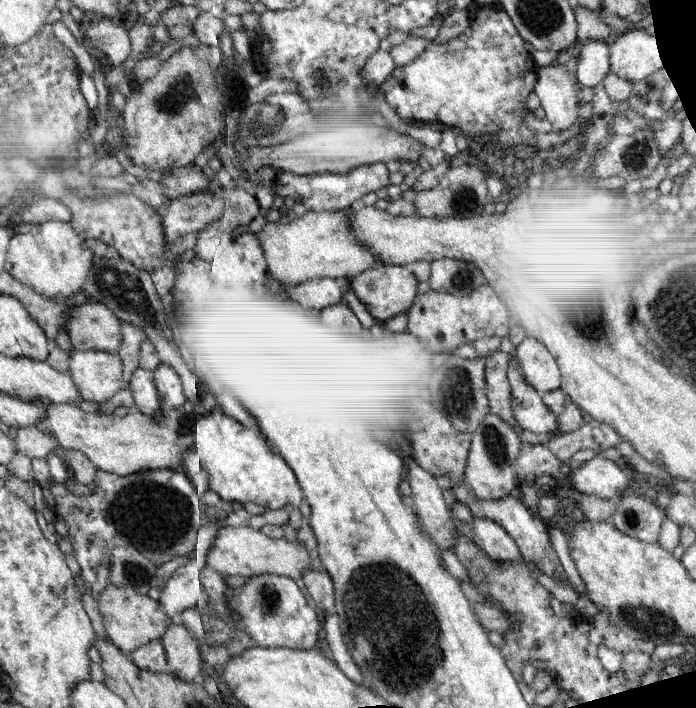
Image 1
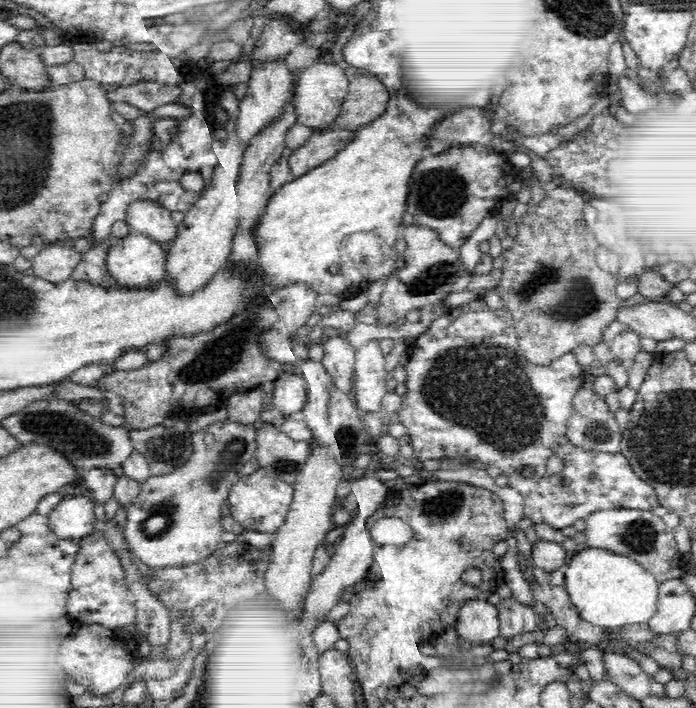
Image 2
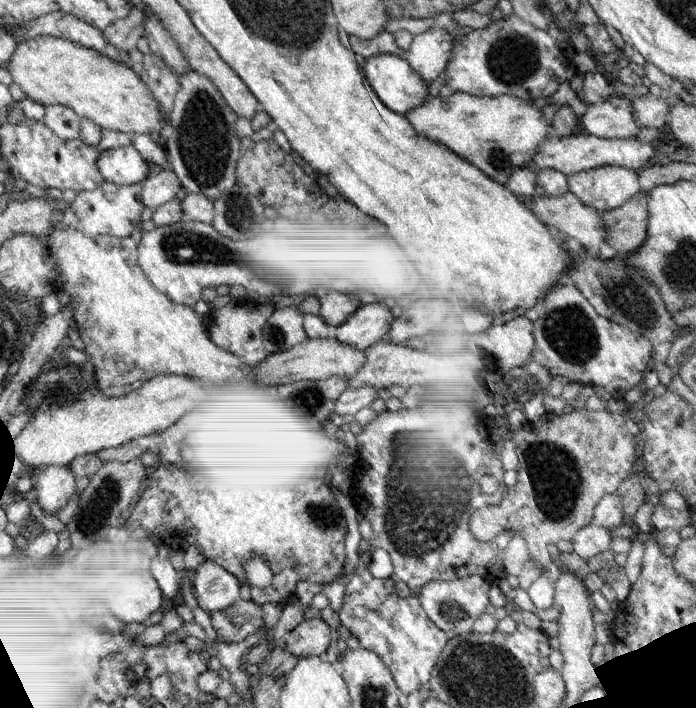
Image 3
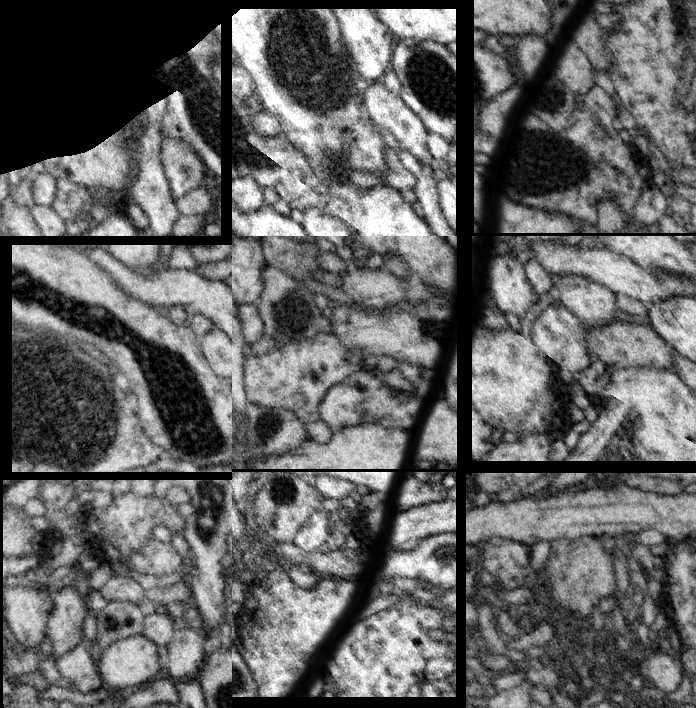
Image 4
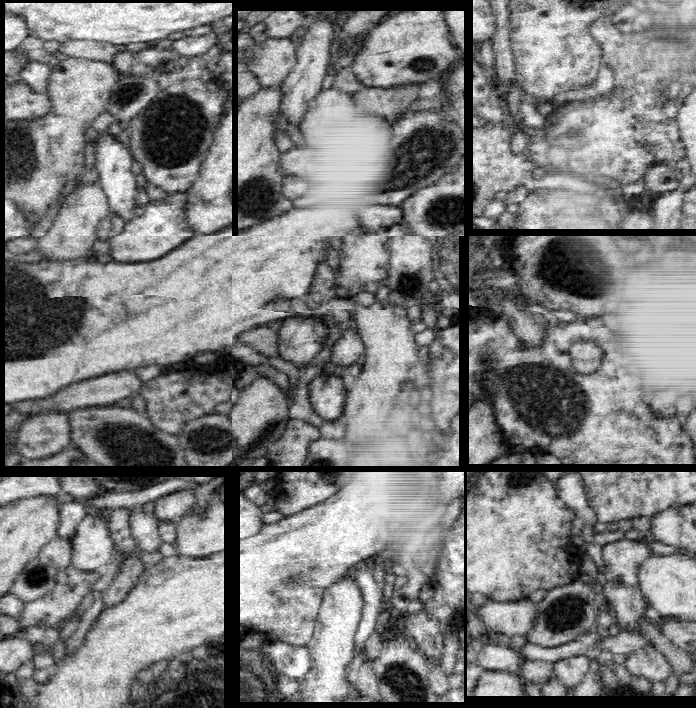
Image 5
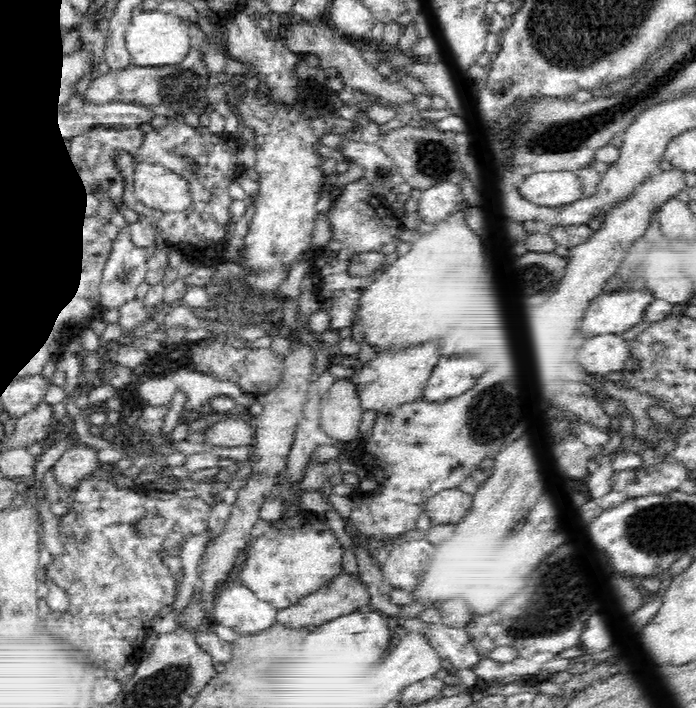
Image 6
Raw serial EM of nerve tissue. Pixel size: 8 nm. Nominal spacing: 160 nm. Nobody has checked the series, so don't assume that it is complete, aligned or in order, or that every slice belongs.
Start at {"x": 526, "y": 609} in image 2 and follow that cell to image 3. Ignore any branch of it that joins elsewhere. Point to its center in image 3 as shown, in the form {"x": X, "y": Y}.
{"x": 242, "y": 620}

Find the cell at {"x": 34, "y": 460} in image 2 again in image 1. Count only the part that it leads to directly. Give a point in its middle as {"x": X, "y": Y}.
{"x": 648, "y": 592}

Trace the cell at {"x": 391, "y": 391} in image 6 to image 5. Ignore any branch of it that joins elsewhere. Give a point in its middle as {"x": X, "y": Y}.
{"x": 392, "y": 359}

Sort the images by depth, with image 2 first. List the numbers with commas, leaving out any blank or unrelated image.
2, 3, 5, 1, 4, 6

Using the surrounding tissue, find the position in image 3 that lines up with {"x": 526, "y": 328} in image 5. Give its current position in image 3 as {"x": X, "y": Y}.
{"x": 477, "y": 454}

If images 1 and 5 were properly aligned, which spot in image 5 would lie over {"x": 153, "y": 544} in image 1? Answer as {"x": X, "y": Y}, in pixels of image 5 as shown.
{"x": 148, "y": 120}

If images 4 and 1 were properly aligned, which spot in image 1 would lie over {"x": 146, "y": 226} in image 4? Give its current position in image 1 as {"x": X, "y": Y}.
{"x": 582, "y": 492}

